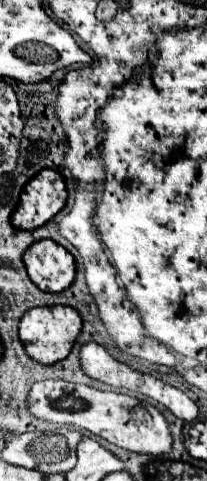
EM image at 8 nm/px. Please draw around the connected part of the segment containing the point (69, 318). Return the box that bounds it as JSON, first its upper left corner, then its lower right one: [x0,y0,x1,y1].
[20,305,82,365]

